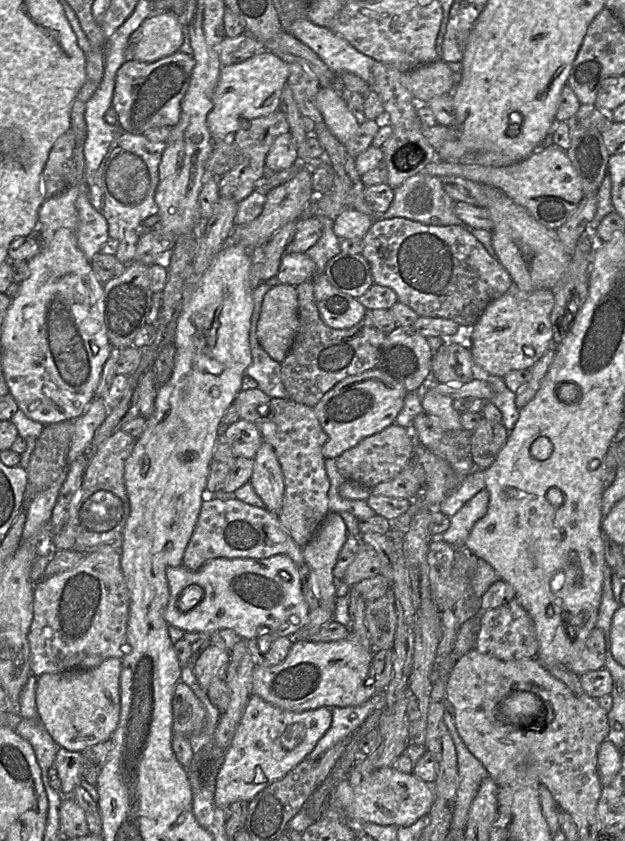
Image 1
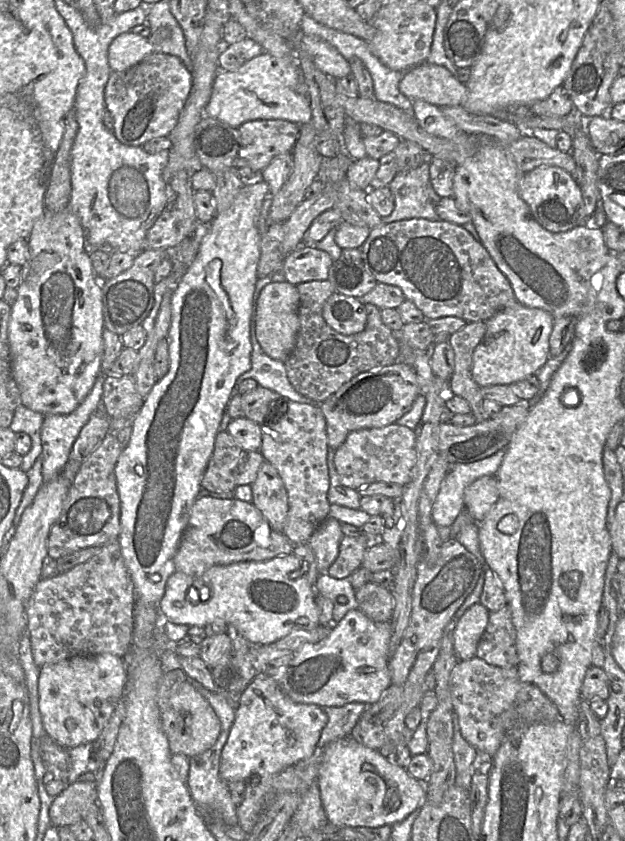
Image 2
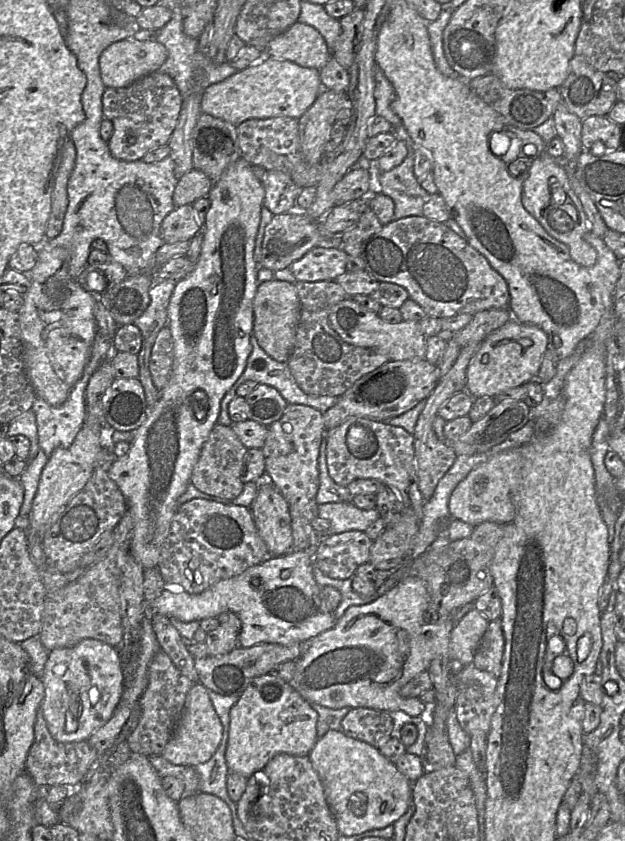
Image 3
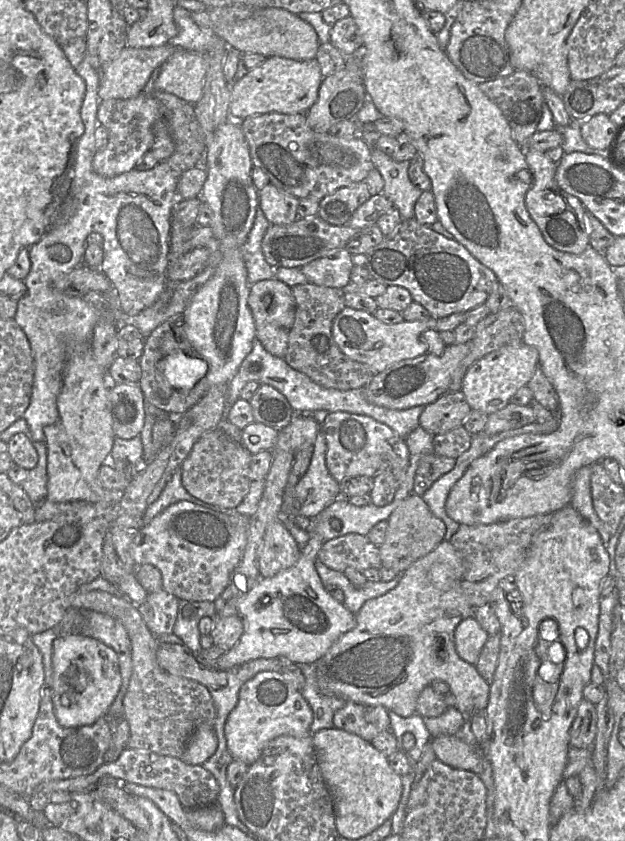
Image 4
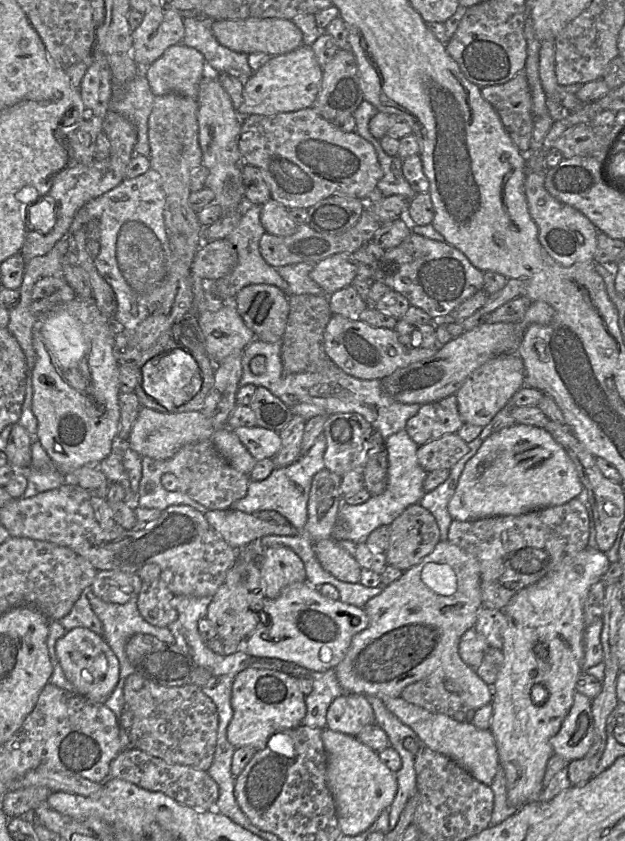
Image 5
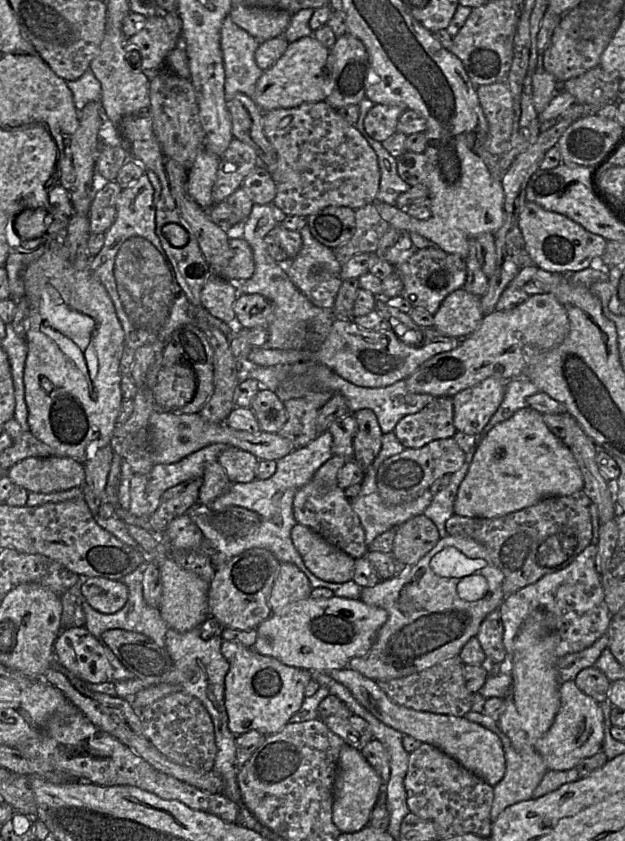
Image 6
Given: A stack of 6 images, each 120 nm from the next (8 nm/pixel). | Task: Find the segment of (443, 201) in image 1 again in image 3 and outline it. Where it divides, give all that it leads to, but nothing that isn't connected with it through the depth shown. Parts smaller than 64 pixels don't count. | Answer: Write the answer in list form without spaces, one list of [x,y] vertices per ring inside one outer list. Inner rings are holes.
[[[412,148],[403,162],[387,172],[376,172],[375,183],[381,193],[389,196],[395,204],[392,221],[408,216],[422,216],[423,206],[430,194],[417,182],[413,172]]]

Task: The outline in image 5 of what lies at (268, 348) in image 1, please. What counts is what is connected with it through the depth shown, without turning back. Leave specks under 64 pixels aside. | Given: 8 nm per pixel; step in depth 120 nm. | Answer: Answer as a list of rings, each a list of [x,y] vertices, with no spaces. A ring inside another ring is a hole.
[[[253,284],[236,294],[234,304],[244,323],[254,332],[255,339],[270,343],[282,340],[290,309],[289,297],[285,292],[273,285]]]

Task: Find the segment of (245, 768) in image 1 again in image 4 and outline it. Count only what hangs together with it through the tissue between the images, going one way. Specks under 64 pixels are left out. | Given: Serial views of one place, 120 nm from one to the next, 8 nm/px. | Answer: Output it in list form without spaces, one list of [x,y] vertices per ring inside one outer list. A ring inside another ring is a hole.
[[[259,672],[245,682],[239,691],[238,703],[230,712],[225,737],[233,759],[248,766],[263,754],[267,743],[279,736],[304,737],[310,733],[313,711],[300,690],[280,672]]]

